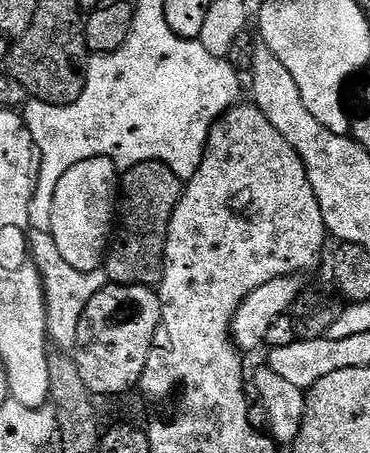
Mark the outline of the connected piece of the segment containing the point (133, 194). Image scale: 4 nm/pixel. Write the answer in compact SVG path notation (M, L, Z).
M158 161L139 163L120 174L115 232L103 262L105 276L112 284L160 286L165 270L167 231L182 192L182 178Z

